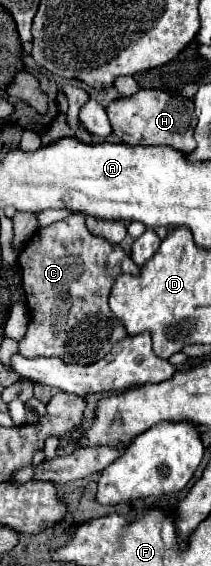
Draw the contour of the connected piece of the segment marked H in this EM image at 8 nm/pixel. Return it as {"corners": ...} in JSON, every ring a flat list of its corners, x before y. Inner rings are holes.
{"corners":[[140,89,130,97,114,99,108,109,108,119,114,129,114,135,122,143,130,145,168,145,180,149,182,153,194,151,194,103,192,99,176,97,164,91]]}

